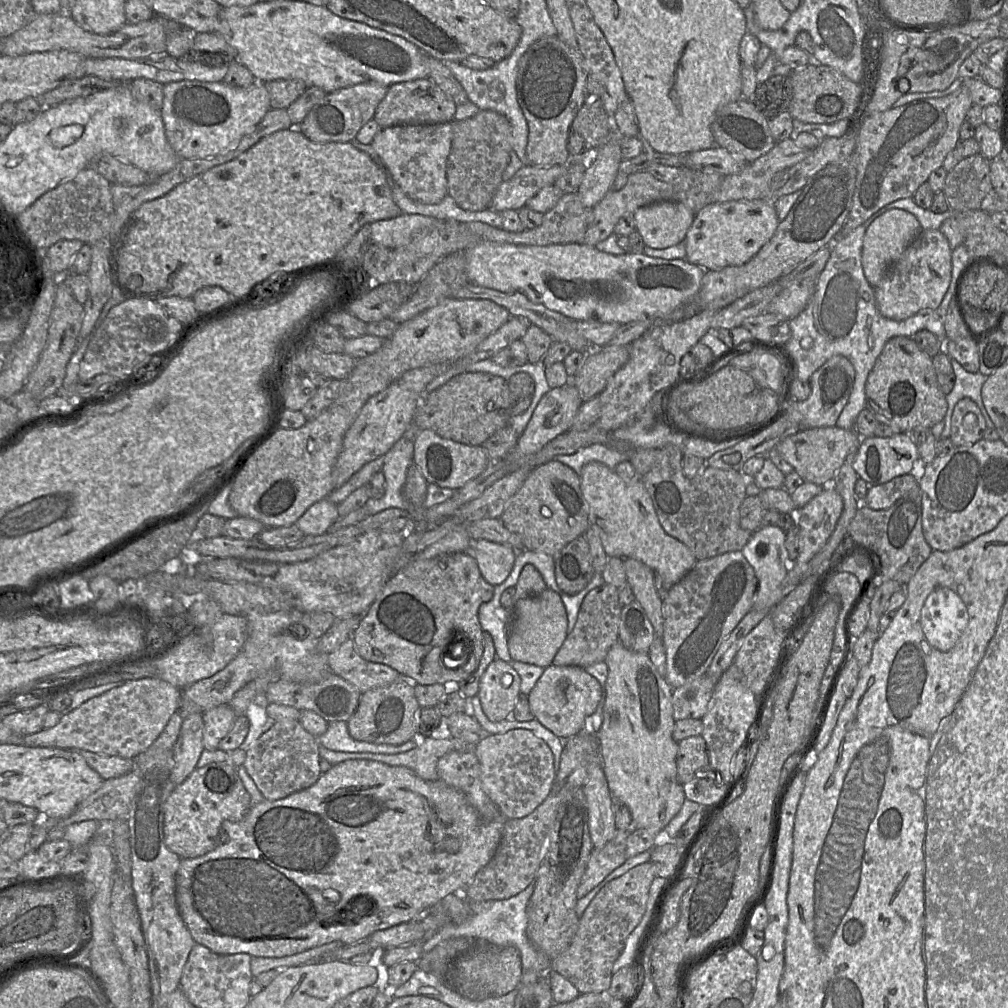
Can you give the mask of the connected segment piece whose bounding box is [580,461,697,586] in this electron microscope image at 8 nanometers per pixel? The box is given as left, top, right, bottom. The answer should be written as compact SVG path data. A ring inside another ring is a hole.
M593 461L587 463L580 474L581 491L585 499L590 526L597 528L600 533L603 548L608 557L633 558L649 566L659 574L667 585L675 585L696 564L697 559L692 551L676 538L667 534L662 528L652 499L641 478L636 481L625 482L603 463Z

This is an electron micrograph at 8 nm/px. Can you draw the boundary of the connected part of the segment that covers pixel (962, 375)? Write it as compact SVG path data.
M948 356L948 358L955 374L955 383L952 391L946 395L948 409L943 419L945 424L951 425L954 407L956 403L964 397L974 401L982 415L989 416L981 397L981 389L988 376L980 372L967 372L955 359L950 356Z

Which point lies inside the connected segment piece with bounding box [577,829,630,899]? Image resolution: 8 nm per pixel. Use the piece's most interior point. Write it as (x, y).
(603, 861)

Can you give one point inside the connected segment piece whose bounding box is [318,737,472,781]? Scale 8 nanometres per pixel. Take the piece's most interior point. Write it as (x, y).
(422, 760)

